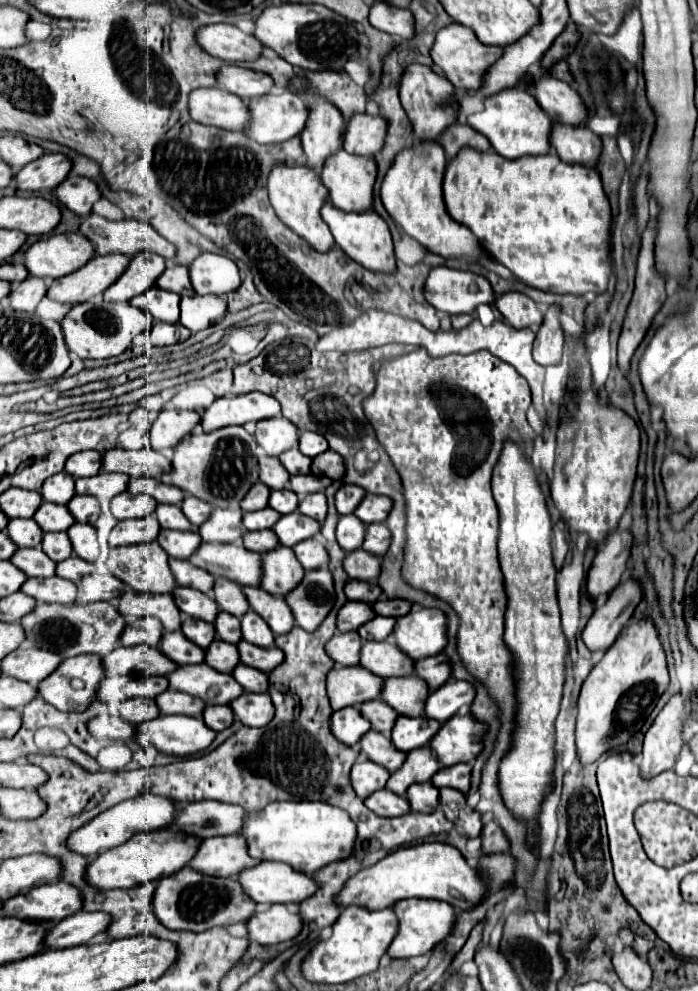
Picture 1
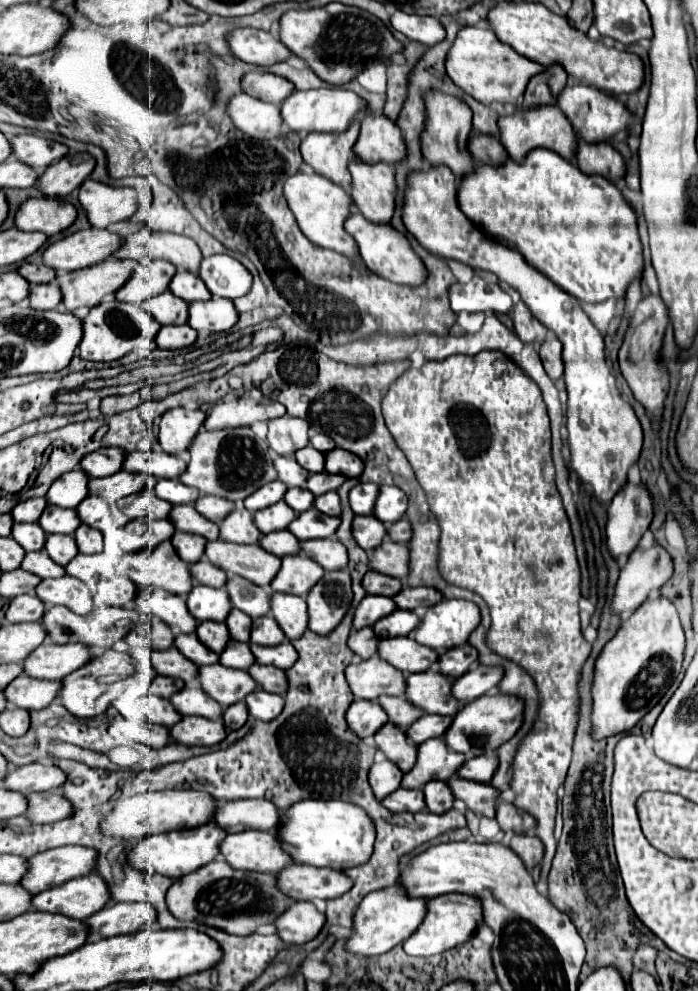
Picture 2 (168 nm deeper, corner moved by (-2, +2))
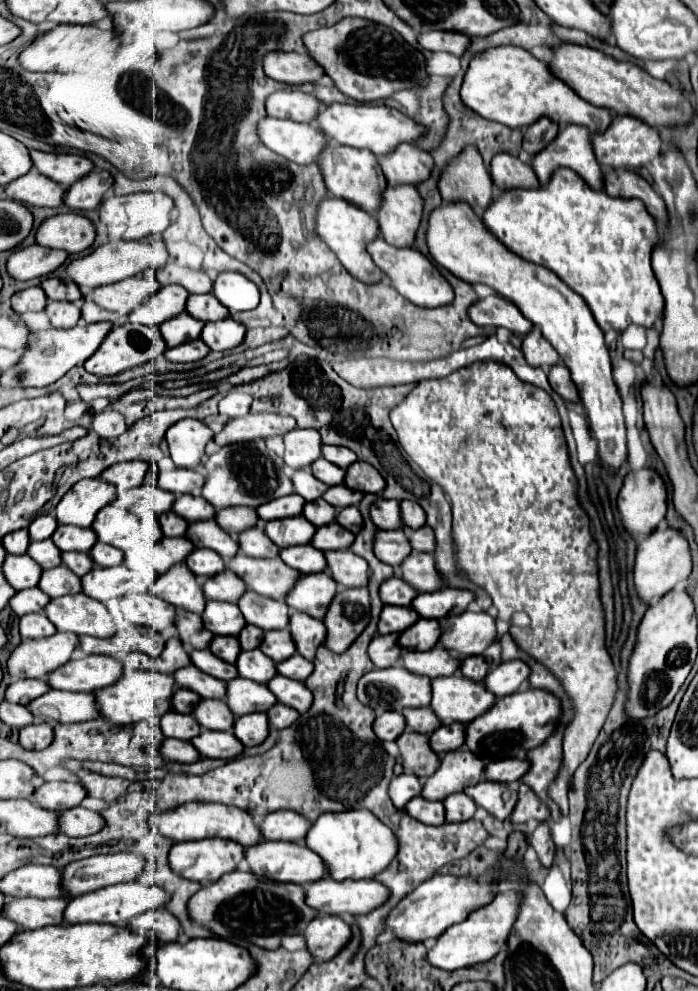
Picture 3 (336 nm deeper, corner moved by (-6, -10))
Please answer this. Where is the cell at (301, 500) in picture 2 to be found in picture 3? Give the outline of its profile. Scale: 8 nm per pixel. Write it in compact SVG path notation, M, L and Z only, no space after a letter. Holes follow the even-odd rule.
M318 498L310 504L304 504L304 510L302 510L302 516L312 522L314 526L322 526L322 524L330 524L334 520L334 512L336 508L326 504L326 500Z

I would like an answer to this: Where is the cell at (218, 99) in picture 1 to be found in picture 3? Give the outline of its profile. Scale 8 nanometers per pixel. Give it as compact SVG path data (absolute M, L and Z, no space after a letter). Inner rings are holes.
M272 116L262 118L256 132L264 146L296 164L312 164L328 142L328 138L322 136L314 124L280 120Z

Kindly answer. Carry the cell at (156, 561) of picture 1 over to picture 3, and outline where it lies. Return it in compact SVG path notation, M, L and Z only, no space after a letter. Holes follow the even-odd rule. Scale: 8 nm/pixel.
M184 562L174 564L168 572L160 574L158 580L148 588L150 594L170 602L176 608L184 608L200 614L206 606L206 598L202 594L202 586L196 576L186 568Z

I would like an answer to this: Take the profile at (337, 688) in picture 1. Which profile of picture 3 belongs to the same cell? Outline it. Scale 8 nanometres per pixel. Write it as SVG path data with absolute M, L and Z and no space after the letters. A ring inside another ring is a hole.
M402 666L372 670L358 680L356 694L376 714L396 708L426 708L430 704L430 680L414 676Z

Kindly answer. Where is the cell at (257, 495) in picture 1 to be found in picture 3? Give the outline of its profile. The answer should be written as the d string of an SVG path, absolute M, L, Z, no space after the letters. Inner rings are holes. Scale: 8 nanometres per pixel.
M290 494L290 496L282 496L278 500L272 500L270 504L262 504L262 508L258 508L256 514L262 522L288 518L288 516L298 516L298 514L302 514L302 504L304 504L302 496Z

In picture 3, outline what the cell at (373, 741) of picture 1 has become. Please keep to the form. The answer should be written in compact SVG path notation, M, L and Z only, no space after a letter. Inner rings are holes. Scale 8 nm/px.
M404 732L396 738L402 756L402 768L406 772L416 774L418 778L426 778L438 768L438 754L430 752L426 744L426 736L416 732Z

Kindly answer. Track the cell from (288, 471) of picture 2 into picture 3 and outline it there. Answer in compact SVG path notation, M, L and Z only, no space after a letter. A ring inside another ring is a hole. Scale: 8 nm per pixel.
M302 468L302 470L296 470L292 476L290 476L292 484L294 484L294 492L300 494L306 502L312 502L316 498L322 496L322 492L326 492L326 484L322 484L320 480L314 478L314 474L308 470L308 468Z

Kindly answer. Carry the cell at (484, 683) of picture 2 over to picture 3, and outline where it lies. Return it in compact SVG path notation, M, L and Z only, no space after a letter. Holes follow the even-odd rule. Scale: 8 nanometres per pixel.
M512 660L488 672L482 682L488 692L492 692L496 698L502 698L502 696L514 694L522 686L522 682L526 682L528 674L530 674L530 668L524 662Z

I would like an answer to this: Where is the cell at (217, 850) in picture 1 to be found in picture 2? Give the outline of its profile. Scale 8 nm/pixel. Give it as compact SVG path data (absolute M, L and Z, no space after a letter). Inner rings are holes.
M246 830L238 834L228 834L220 844L220 852L226 862L230 862L238 870L254 870L254 872L280 872L286 864L294 862L282 848L278 848L276 832L262 830Z

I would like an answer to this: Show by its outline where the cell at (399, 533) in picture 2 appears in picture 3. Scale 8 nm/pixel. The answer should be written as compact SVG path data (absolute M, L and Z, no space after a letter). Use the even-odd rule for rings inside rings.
M422 526L418 530L408 530L408 542L412 546L412 550L418 552L434 552L434 534L430 532L430 528Z

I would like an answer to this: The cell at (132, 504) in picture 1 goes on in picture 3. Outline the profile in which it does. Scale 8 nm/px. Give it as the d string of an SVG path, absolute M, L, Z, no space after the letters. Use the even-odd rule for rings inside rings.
M164 512L158 516L158 520L160 520L164 536L184 536L186 534L188 520L184 520L182 516L178 516L174 512Z

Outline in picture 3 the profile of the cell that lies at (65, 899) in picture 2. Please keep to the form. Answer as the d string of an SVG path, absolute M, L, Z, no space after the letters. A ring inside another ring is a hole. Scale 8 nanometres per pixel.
M126 882L126 884L114 884L114 886L106 886L88 894L82 894L74 900L68 902L66 910L64 910L64 922L66 924L84 924L84 922L102 922L102 924L126 924L130 918L154 910L154 908L162 908L166 902L166 892L158 886L142 886L136 882Z

